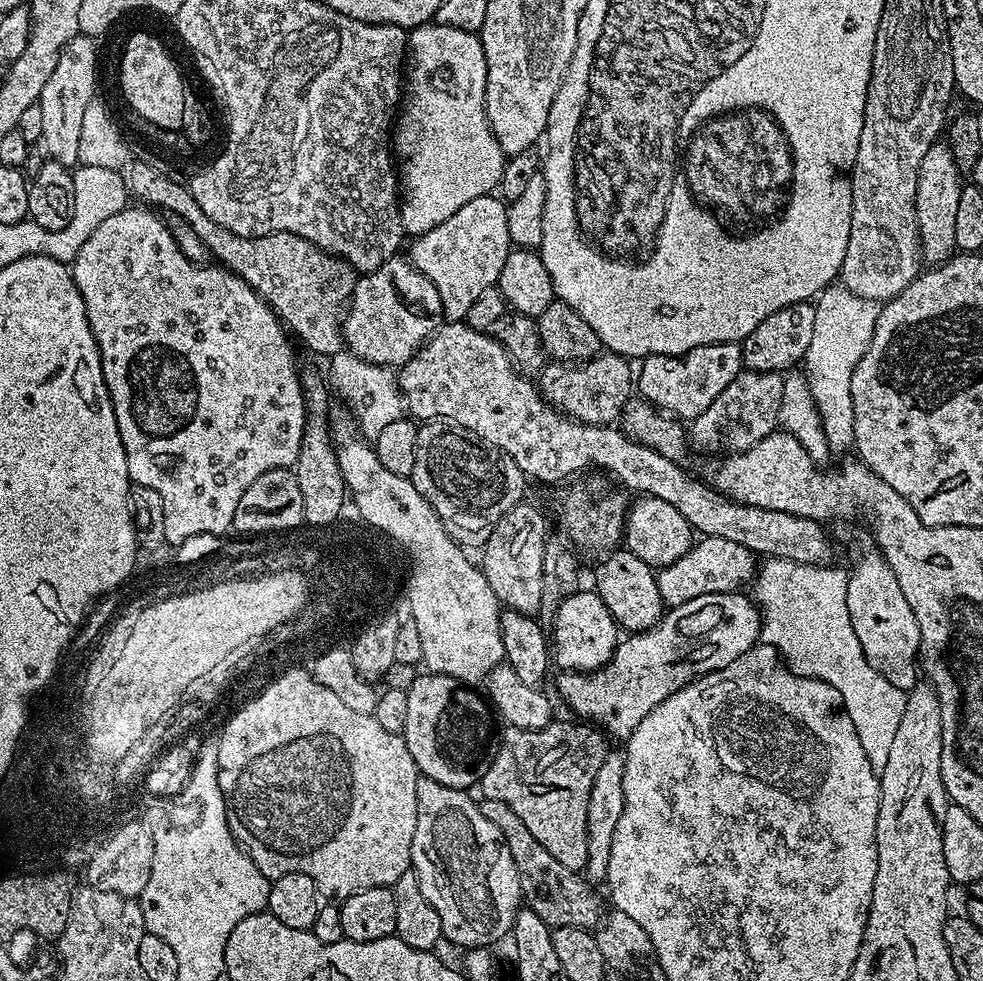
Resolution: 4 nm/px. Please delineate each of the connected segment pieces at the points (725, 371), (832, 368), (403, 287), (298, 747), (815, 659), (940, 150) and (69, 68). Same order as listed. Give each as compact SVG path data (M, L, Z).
M739 343L703 344L681 356L645 356L641 364L634 380L639 395L660 411L691 422L739 375L744 354Z
M829 286L815 297L814 334L810 347L802 361L803 371L808 377L810 394L820 416L819 427L824 429L828 447L833 453L851 449L854 438L854 398L850 396L850 378L854 378L854 366L862 362L862 354L874 338L874 326L878 322L881 305L854 294L843 286Z
M392 256L373 272L357 279L342 321L347 351L393 370L410 362L444 320L442 298L434 282L415 268L411 259L402 257Z
M292 673L280 680L276 687L269 688L260 700L250 704L232 721L221 745L220 765L221 778L218 779L218 786L224 792L224 801L228 807L228 829L232 831L236 843L244 849L244 853L268 881L282 878L282 874L307 874L309 878L314 878L314 886L320 891L321 897L342 901L350 894L358 894L358 890L391 888L398 882L398 878L402 878L402 874L411 869L414 826L418 822L418 773L414 758L410 758L410 750L403 735L384 730L373 715L358 714L358 710L348 709L332 691L322 686L322 682L310 680L300 673Z
M777 558L765 559L759 565L754 577L754 600L760 609L760 640L777 648L784 663L798 675L826 682L834 686L838 694L842 694L842 702L850 714L850 722L854 722L858 742L862 742L866 759L879 774L886 770L886 761L902 719L902 710L906 710L906 693L898 686L890 686L890 682L886 682L886 678L882 678L882 674L878 674L878 670L870 666L866 654L862 654L858 634L854 634L854 626L850 622L850 610L846 610L849 573L845 569L843 572L840 568L832 567L823 564L799 564L794 560Z
M946 142L932 144L930 150L926 150L926 158L922 158L922 166L918 166L916 191L916 225L920 235L920 254L925 265L944 264L957 251L954 242L954 214L958 211L961 187L962 173L954 162L951 146Z
M75 36L62 50L58 66L54 66L54 74L50 74L46 86L42 86L38 101L42 110L40 140L48 147L47 155L65 166L80 164L78 141L82 138L82 114L86 114L86 106L94 103L92 95L96 92L96 44L91 36Z

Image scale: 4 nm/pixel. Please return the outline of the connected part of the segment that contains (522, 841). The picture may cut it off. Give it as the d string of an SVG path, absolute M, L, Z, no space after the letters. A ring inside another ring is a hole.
M481 799L479 806L482 815L490 818L490 822L494 822L494 826L498 826L498 830L502 830L502 838L506 838L506 846L510 846L510 858L514 858L514 866L520 875L520 894L523 903L530 910L534 910L534 914L538 914L538 918L542 918L542 922L546 922L551 929L556 927L595 929L602 919L600 896L595 892L597 889L580 872L570 870L566 866L562 866L562 862L554 859L540 845L538 838L534 838L534 834L530 834L530 829L523 824L522 818L518 818L518 814L514 814L514 810L510 810L510 806L506 806L506 802Z

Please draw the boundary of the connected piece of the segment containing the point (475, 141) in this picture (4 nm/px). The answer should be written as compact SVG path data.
M429 22L411 29L406 36L406 71L402 76L402 107L394 120L391 151L399 175L402 226L415 238L442 226L454 210L466 202L489 195L504 178L506 159L486 118L486 54L479 35L454 26Z

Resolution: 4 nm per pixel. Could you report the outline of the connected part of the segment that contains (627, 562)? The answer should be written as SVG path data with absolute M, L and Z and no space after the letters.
M627 550L609 551L603 558L605 560L596 568L594 591L602 598L602 602L606 602L606 610L610 610L625 633L647 632L666 611L662 594L658 594L656 572L652 565L642 562L642 558Z

